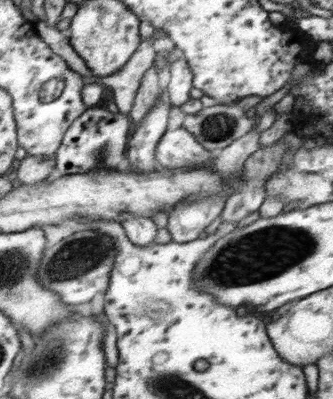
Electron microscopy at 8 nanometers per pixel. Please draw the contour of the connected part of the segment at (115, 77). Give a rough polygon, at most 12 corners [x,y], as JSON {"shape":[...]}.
{"shape":[[155,36],[138,46],[117,74],[83,77],[84,85],[111,88],[129,117],[146,74],[154,67]]}

